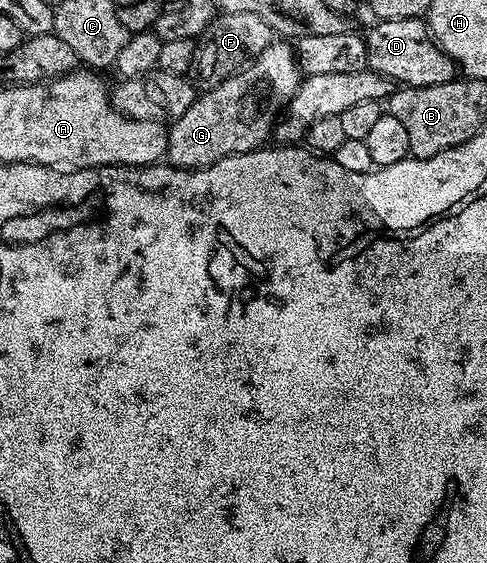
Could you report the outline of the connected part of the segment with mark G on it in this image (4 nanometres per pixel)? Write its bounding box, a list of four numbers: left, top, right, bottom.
[166,41,302,171]

